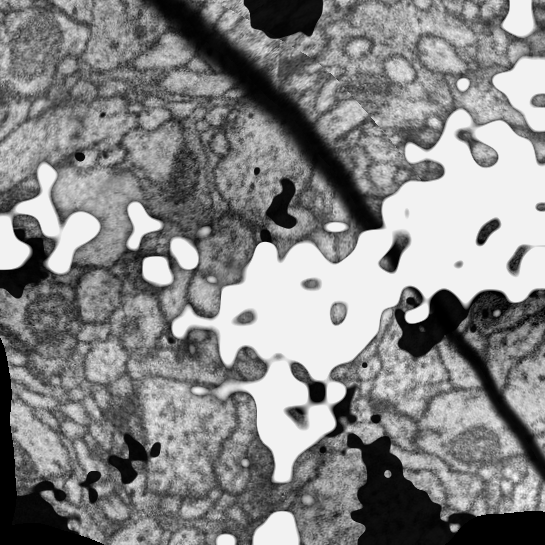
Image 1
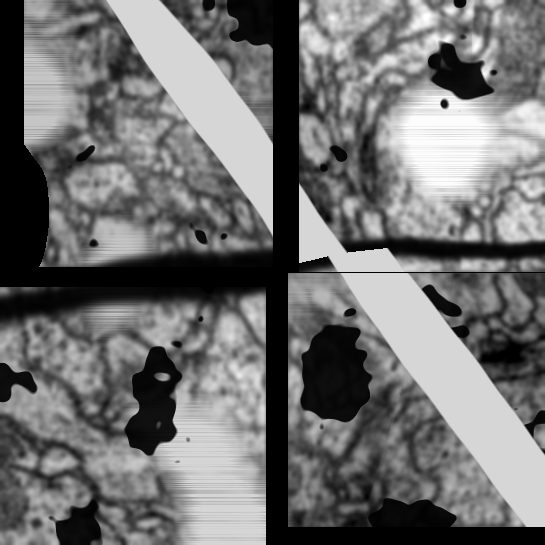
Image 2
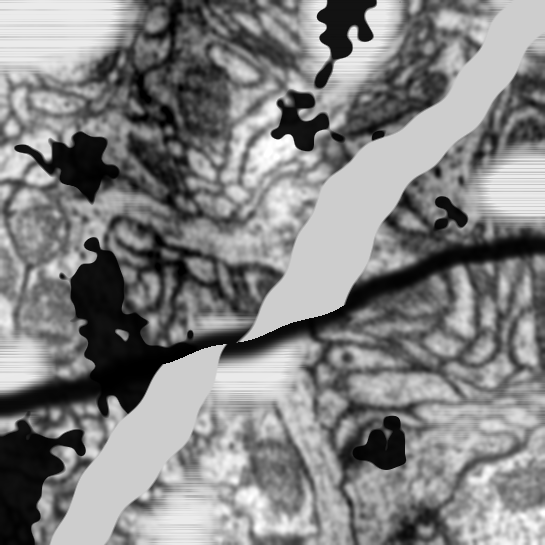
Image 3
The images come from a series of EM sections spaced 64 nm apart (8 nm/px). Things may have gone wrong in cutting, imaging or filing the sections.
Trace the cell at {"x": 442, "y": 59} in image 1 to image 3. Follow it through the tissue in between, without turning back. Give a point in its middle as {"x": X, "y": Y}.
{"x": 157, "y": 19}

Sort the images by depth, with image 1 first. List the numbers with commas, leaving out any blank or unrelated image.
1, 2, 3

